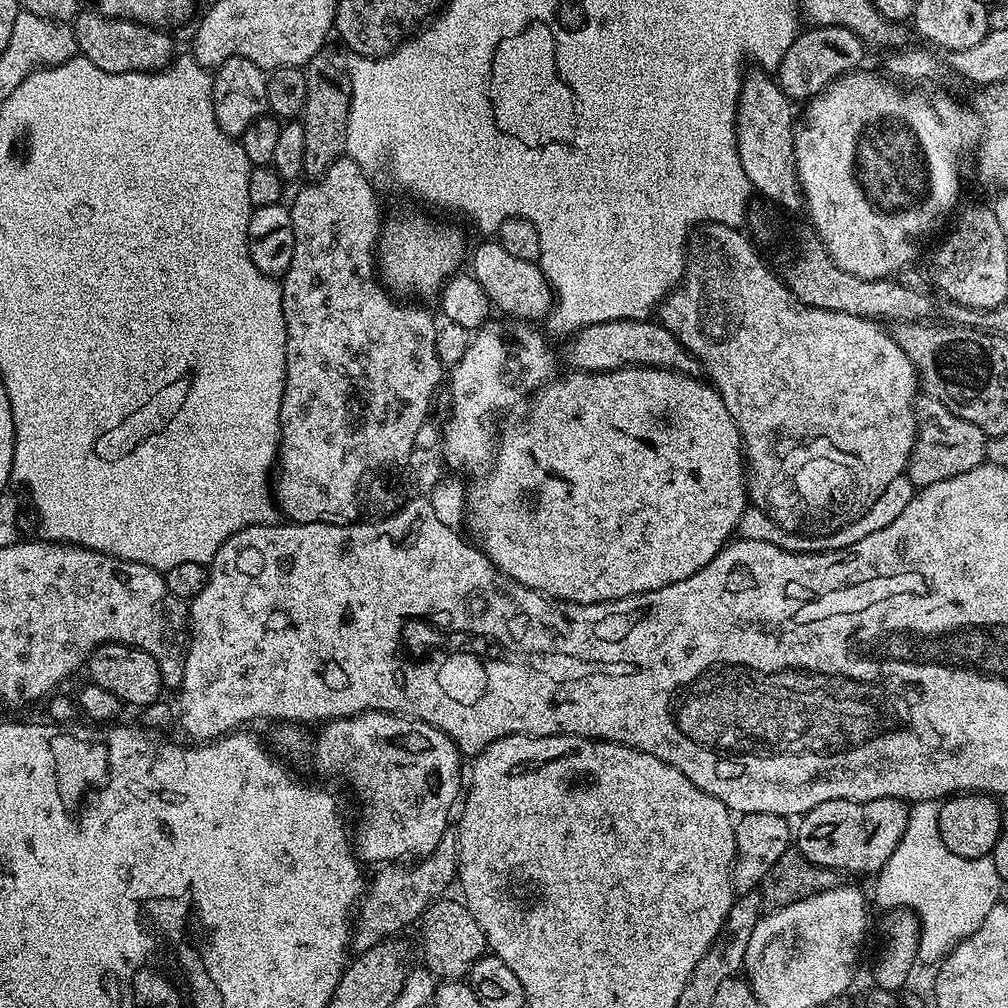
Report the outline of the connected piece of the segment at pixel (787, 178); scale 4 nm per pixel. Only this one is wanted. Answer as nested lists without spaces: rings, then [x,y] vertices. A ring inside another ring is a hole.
[[[749,71],[740,88],[740,101],[736,107],[736,145],[753,189],[768,200],[784,208],[801,207],[802,193],[800,179],[796,177],[794,158],[794,116],[793,101],[781,90],[779,84],[767,71]]]

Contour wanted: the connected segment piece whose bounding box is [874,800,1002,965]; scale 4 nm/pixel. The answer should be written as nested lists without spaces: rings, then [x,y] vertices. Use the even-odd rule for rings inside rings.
[[[917,800],[908,809],[908,821],[906,830],[894,846],[894,852],[890,858],[875,873],[876,896],[884,906],[899,906],[909,908],[920,919],[920,941],[918,942],[918,957],[928,964],[935,965],[952,951],[952,949],[974,934],[982,925],[982,920],[991,908],[1001,903],[1000,887],[1002,881],[998,870],[994,870],[994,862],[991,855],[979,856],[978,858],[962,858],[962,854],[954,854],[942,842],[942,834],[938,830],[938,814],[940,813],[940,800]]]

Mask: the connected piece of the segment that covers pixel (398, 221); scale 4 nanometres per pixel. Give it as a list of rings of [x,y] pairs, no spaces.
[[[404,212],[401,216],[392,216],[383,221],[380,238],[378,241],[378,279],[389,292],[408,298],[413,292],[416,296],[432,296],[443,289],[446,281],[457,275],[456,268],[466,260],[466,248],[464,252],[464,232],[455,228],[452,224],[443,224],[432,216],[423,216],[420,212]]]

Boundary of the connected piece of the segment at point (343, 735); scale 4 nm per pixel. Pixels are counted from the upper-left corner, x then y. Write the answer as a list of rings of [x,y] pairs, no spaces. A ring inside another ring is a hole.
[[[371,710],[359,712],[356,716],[330,719],[321,723],[319,728],[320,733],[317,734],[316,741],[312,744],[313,766],[324,776],[340,775],[356,791],[356,796],[360,799],[360,808],[364,811],[364,820],[358,821],[356,828],[354,824],[354,851],[361,861],[373,860],[376,866],[384,866],[389,862],[404,862],[409,858],[428,856],[440,845],[440,840],[449,831],[448,815],[452,812],[452,803],[455,802],[456,795],[458,795],[458,800],[462,792],[462,784],[460,788],[460,759],[462,759],[462,753],[457,748],[456,743],[445,732],[438,730],[432,724],[427,724],[425,720],[414,720],[410,716],[395,712],[373,712]]]

